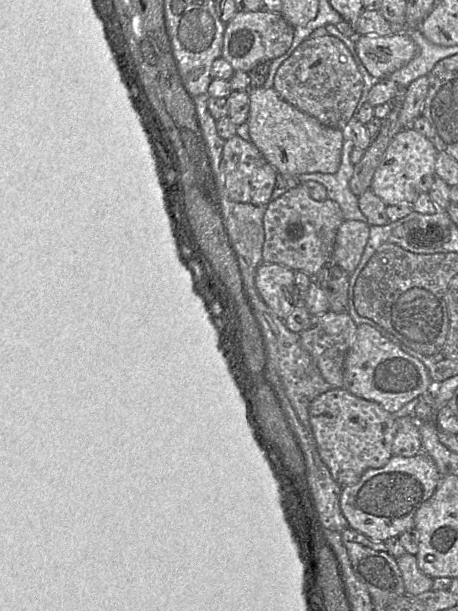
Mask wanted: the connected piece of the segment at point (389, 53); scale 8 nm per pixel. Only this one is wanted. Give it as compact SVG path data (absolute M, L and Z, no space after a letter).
M407 33L357 35L355 48L363 65L375 79L389 78L417 54L417 46Z

